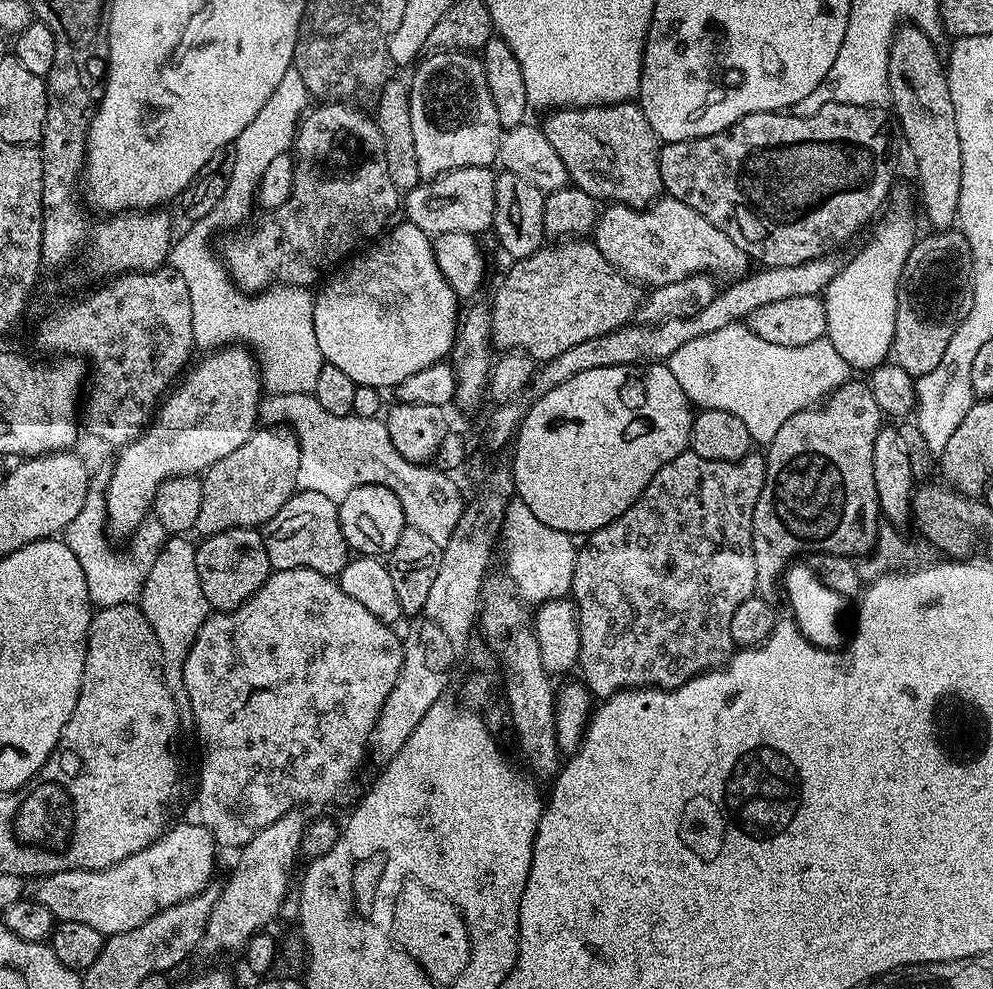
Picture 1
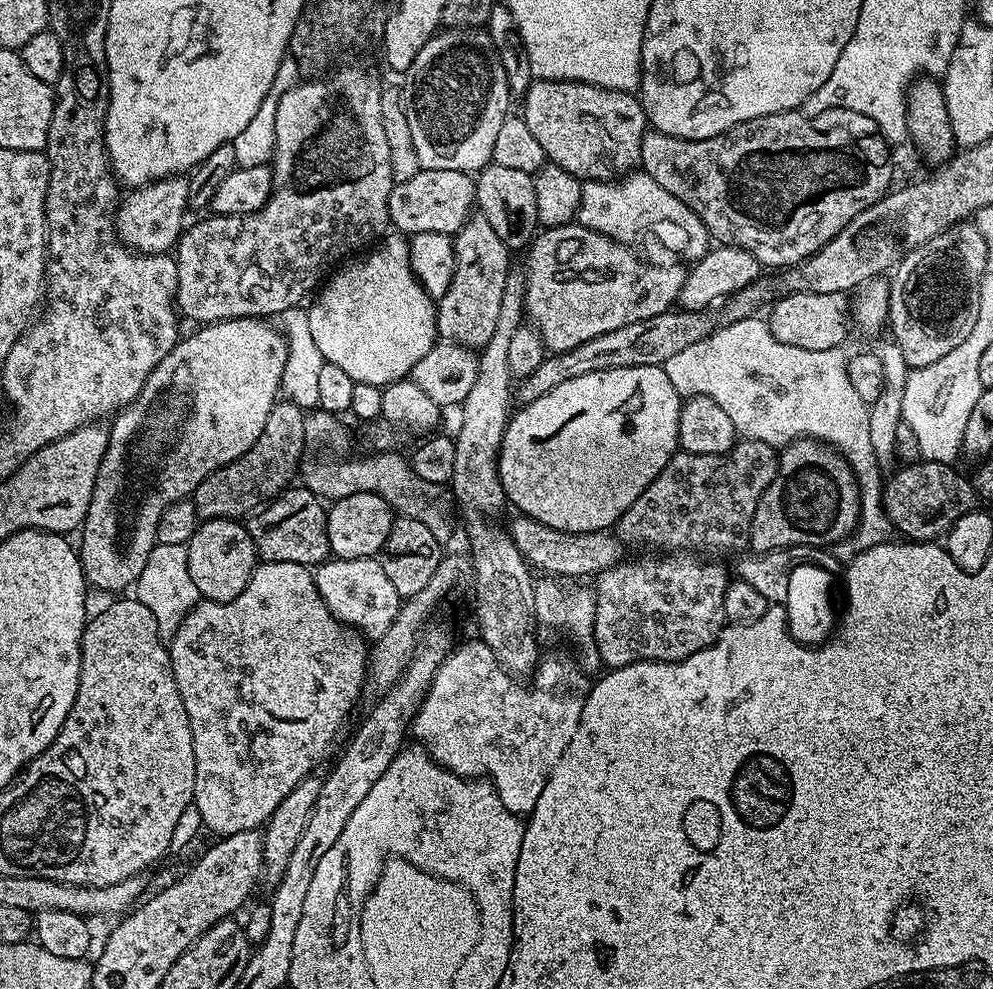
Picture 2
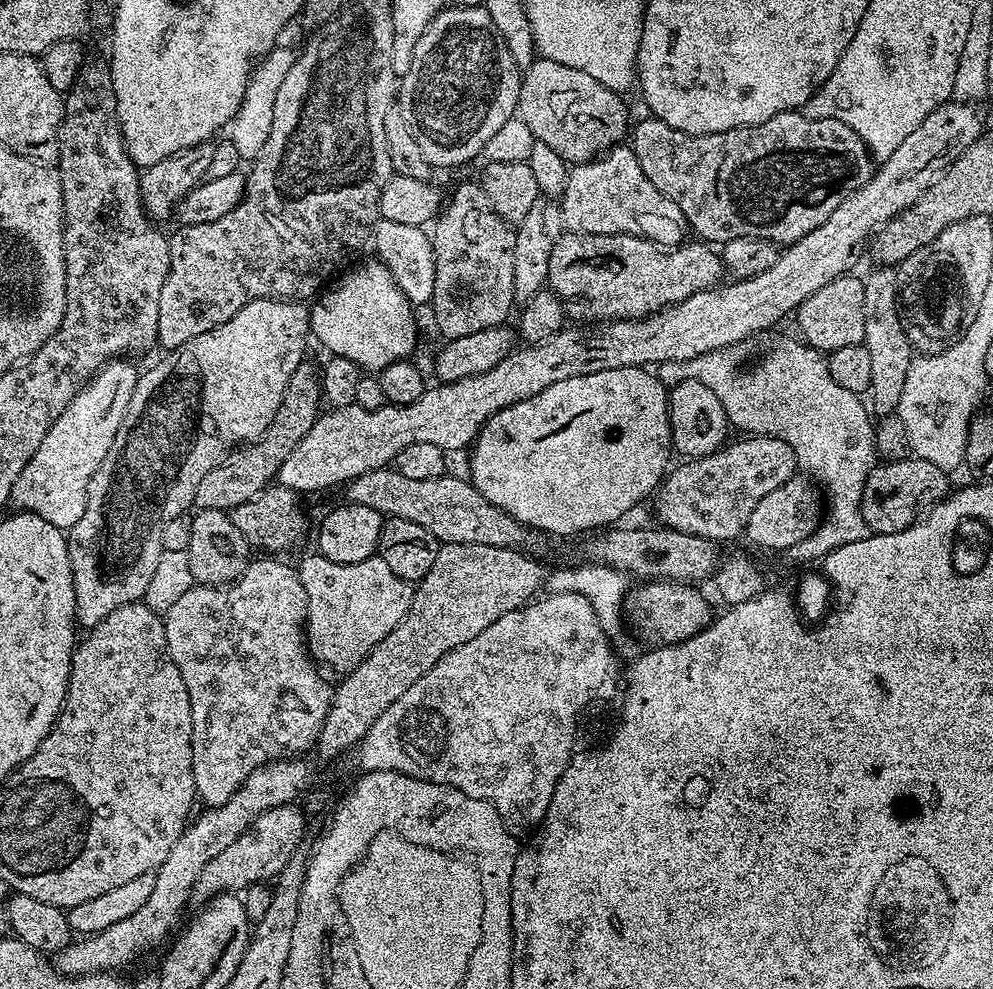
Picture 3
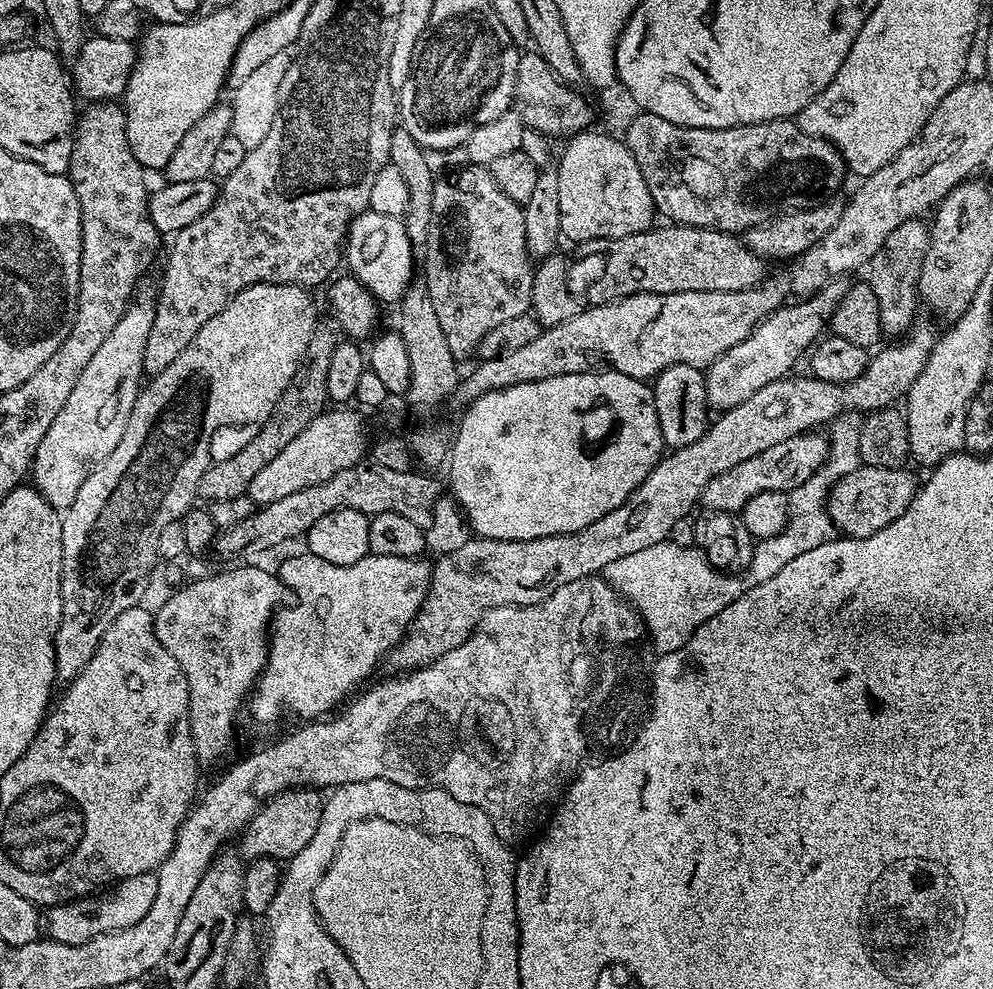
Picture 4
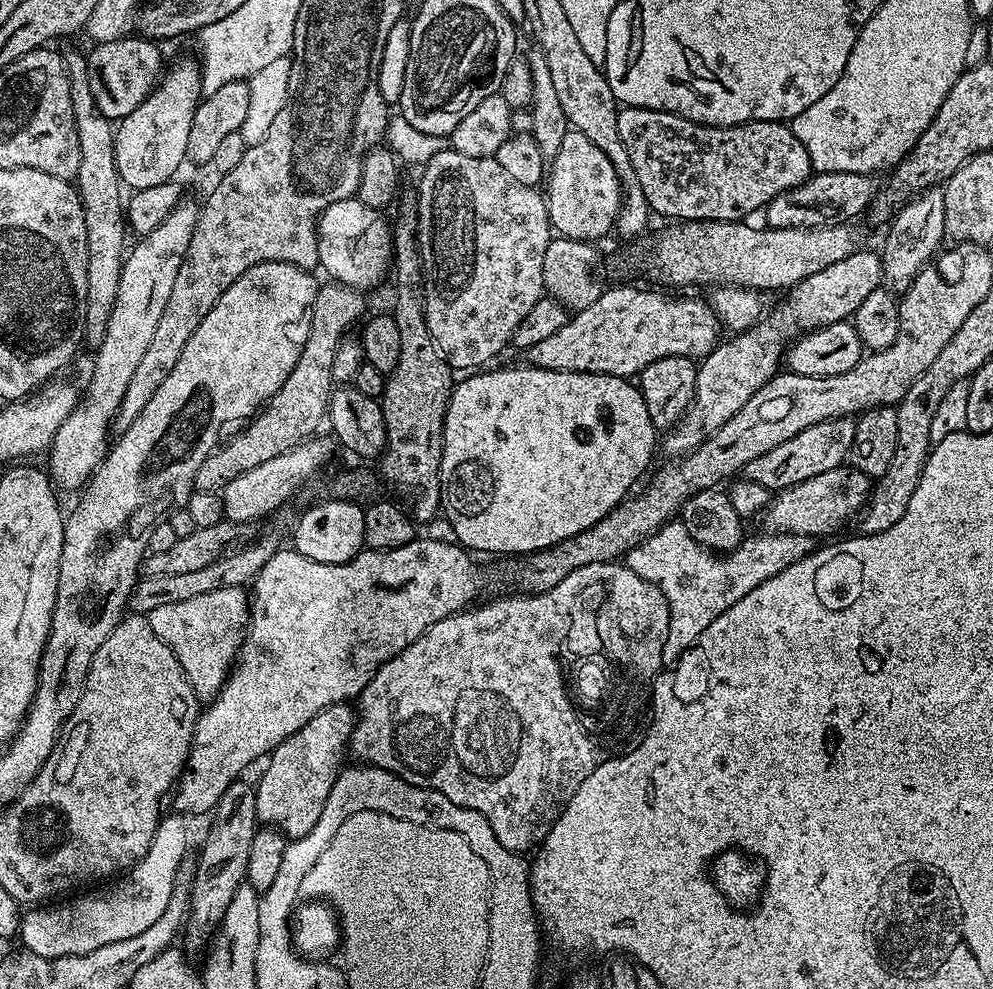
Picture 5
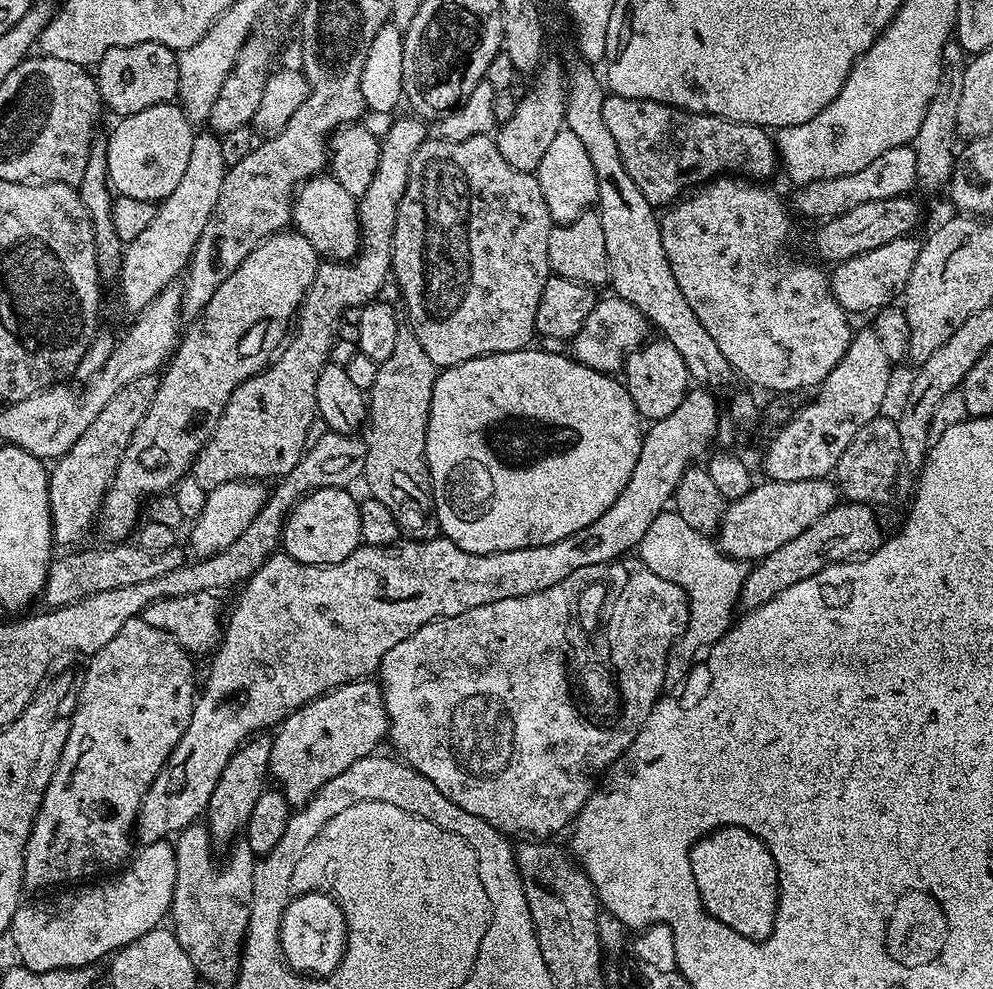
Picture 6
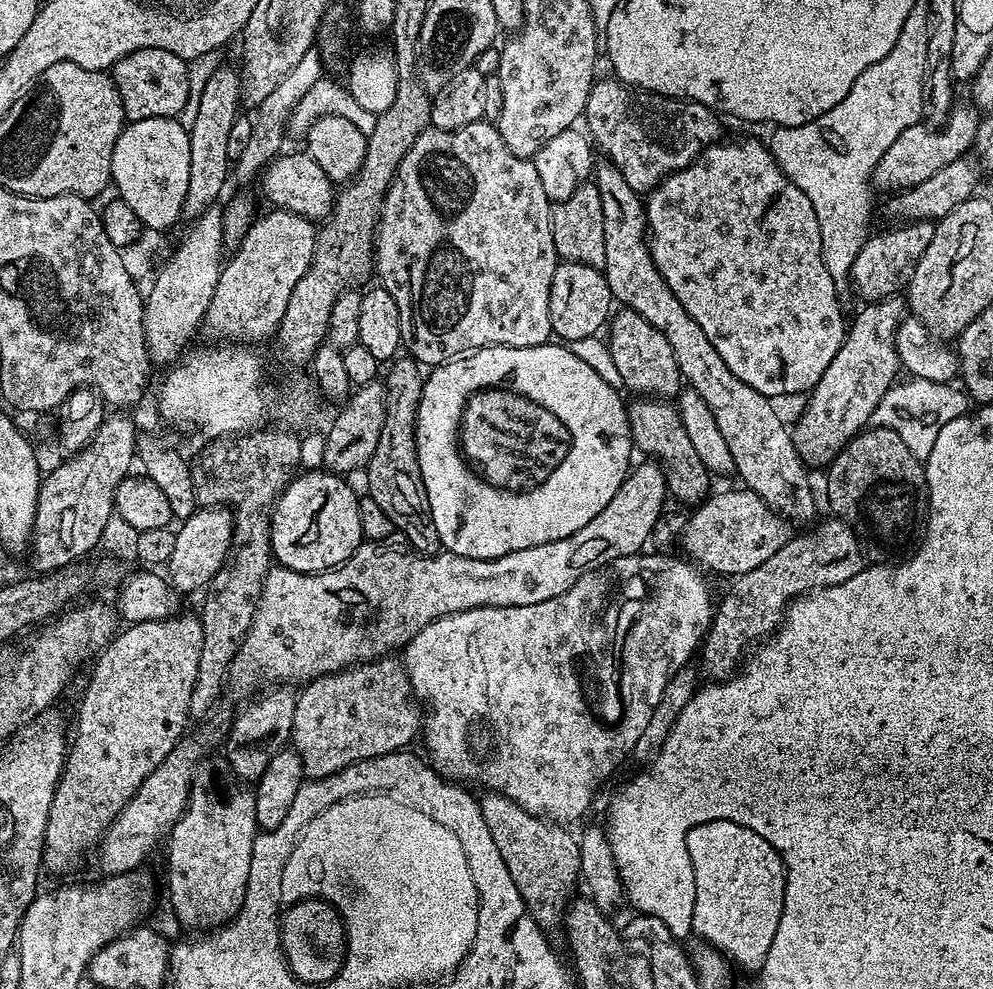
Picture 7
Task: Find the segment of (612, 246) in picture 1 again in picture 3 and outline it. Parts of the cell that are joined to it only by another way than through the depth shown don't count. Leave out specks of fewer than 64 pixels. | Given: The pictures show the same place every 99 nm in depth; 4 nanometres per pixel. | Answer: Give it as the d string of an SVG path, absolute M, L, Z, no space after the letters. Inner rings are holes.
M630 146L609 148L597 159L571 165L564 194L558 203L564 227L570 232L587 236L639 236L643 230L647 239L661 246L675 246L686 240L682 210L678 210L678 206L674 206L674 202L670 202L646 174L642 174L642 166L638 166L638 158Z

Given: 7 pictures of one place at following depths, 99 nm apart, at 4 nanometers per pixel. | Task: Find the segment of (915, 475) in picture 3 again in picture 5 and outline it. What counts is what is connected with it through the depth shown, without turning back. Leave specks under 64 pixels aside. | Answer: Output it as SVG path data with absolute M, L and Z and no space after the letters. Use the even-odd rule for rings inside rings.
M841 466L826 470L826 474L814 474L806 482L798 482L789 488L781 488L771 497L766 509L768 524L773 533L793 532L800 536L828 536L836 532L848 519L855 517L864 506L870 493L870 478L857 468Z

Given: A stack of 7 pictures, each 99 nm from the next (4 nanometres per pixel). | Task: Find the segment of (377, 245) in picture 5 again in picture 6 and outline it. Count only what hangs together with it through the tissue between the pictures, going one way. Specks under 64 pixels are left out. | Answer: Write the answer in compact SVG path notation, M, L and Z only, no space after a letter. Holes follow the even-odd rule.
M330 174L313 176L301 184L292 201L292 224L314 246L317 257L345 262L360 250L360 214L357 197L346 194L346 189Z

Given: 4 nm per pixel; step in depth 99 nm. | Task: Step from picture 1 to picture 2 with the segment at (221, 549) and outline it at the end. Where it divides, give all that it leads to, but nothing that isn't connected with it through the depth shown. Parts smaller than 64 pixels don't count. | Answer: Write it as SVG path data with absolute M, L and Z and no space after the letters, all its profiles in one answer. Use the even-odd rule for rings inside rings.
M206 520L201 523L187 542L189 572L197 586L199 595L205 600L214 602L230 602L246 590L246 586L252 577L252 571L256 569L258 557L256 547L250 538L247 527L240 520Z

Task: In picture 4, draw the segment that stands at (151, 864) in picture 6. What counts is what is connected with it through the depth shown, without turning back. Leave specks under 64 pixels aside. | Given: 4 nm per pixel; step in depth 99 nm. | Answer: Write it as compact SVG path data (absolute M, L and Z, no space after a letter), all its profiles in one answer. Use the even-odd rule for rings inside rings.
M147 872L121 880L99 894L70 900L66 904L53 904L46 912L47 939L63 944L81 944L90 942L90 938L98 934L134 926L134 922L139 922L150 911L150 906L154 906L154 898L158 898L158 878L156 872Z

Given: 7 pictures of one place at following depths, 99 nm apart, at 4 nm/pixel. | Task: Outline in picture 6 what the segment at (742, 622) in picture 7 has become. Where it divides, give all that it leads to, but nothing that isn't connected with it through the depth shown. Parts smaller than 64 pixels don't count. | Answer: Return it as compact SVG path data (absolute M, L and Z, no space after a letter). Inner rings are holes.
M837 502L818 522L806 526L798 538L790 538L786 546L778 546L774 554L766 554L755 561L749 569L745 584L740 591L739 607L751 610L770 602L782 590L794 586L794 582L802 582L802 578L810 578L831 564L840 564L843 560L863 557L873 552L879 544L884 543L886 532L880 529L880 520L867 504Z

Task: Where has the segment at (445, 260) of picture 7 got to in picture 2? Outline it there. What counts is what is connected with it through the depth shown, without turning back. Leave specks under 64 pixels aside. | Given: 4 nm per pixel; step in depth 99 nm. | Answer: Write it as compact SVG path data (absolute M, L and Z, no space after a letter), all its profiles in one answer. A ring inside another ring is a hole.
M473 214L460 231L455 233L456 265L446 294L436 304L436 330L440 340L449 340L463 348L479 350L490 342L494 326L498 322L498 310L502 307L502 290L510 271L510 249L494 234L490 222L479 214Z

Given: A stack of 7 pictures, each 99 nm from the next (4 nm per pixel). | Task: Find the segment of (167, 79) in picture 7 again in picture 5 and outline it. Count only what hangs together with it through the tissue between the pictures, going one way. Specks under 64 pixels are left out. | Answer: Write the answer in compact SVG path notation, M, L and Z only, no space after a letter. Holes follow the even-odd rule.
M129 34L120 40L111 40L105 44L96 44L93 52L87 53L90 90L93 91L94 102L98 110L111 122L124 120L149 96L156 87L162 73L165 71L166 63L160 57L161 45L155 40L144 39L140 34Z

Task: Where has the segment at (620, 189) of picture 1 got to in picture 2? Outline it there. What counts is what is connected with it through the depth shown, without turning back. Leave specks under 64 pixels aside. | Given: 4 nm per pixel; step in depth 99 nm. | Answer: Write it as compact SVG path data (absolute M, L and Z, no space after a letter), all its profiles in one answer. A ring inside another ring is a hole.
M533 79L528 92L522 98L522 115L530 134L542 145L545 157L562 170L574 174L580 181L615 180L628 175L640 163L642 138L649 127L648 115L644 113L639 99L623 90L599 88L573 80Z

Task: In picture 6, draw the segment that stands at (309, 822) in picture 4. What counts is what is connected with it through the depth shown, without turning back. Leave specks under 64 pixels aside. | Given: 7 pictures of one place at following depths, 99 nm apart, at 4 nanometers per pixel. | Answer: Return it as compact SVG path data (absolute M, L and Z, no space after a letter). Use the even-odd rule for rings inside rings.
M372 678L351 680L349 684L338 686L334 691L325 692L309 704L302 705L280 723L272 736L268 775L293 809L302 808L318 790L322 790L322 786L326 786L326 782L330 782L330 778L342 774L346 766L354 766L358 758L373 755L379 749L376 747L385 743L387 735L388 711L384 705L383 688Z

